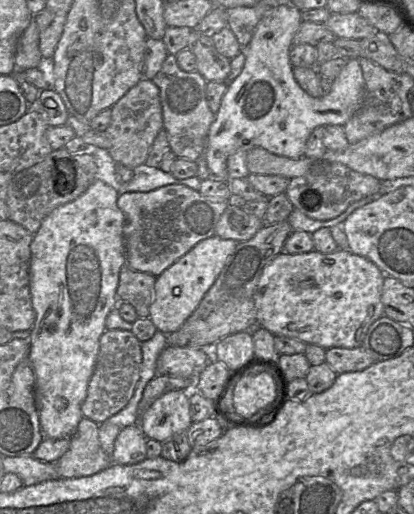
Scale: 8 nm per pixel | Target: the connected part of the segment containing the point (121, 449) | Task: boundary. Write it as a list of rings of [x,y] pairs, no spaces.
[[[138,424],[121,428],[112,453],[112,460],[116,464],[133,465],[147,458],[147,437]]]

